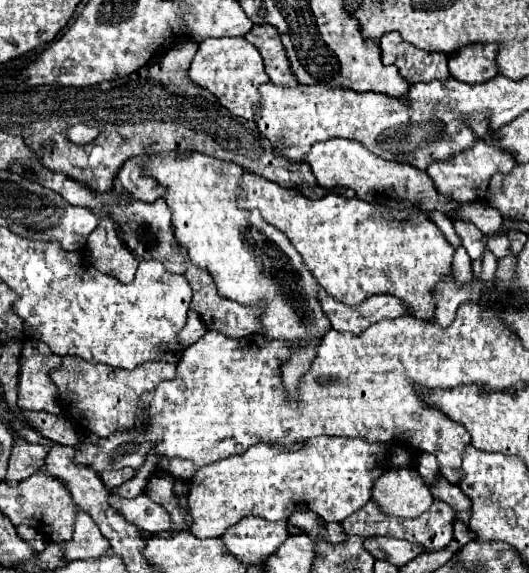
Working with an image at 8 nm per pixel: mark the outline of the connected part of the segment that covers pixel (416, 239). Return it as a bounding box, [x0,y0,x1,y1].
[240,172,454,320]

